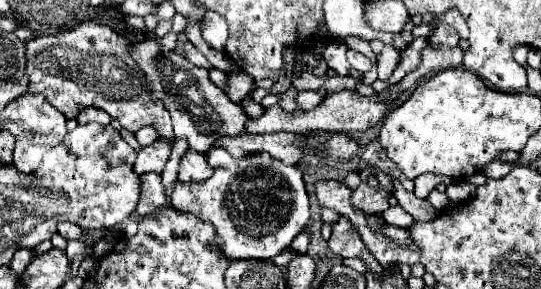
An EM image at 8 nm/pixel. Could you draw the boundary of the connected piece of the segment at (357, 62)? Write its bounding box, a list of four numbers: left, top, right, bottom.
[346,49,374,73]

